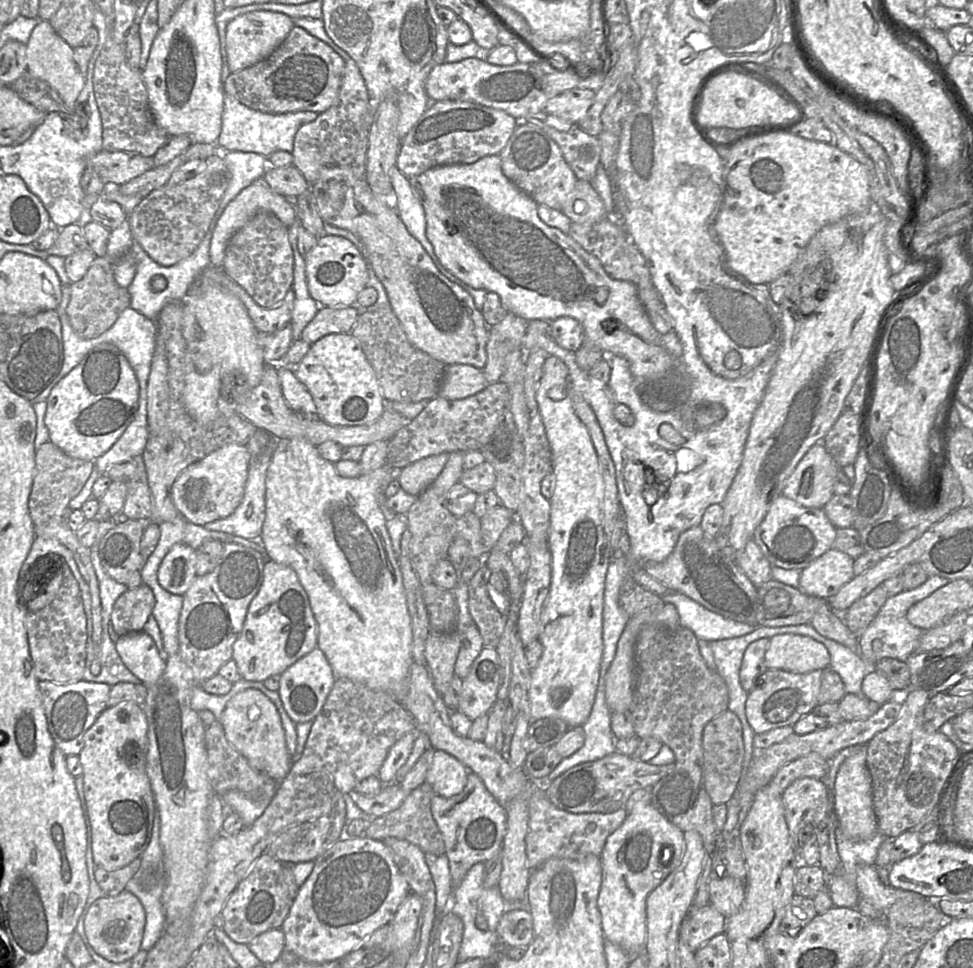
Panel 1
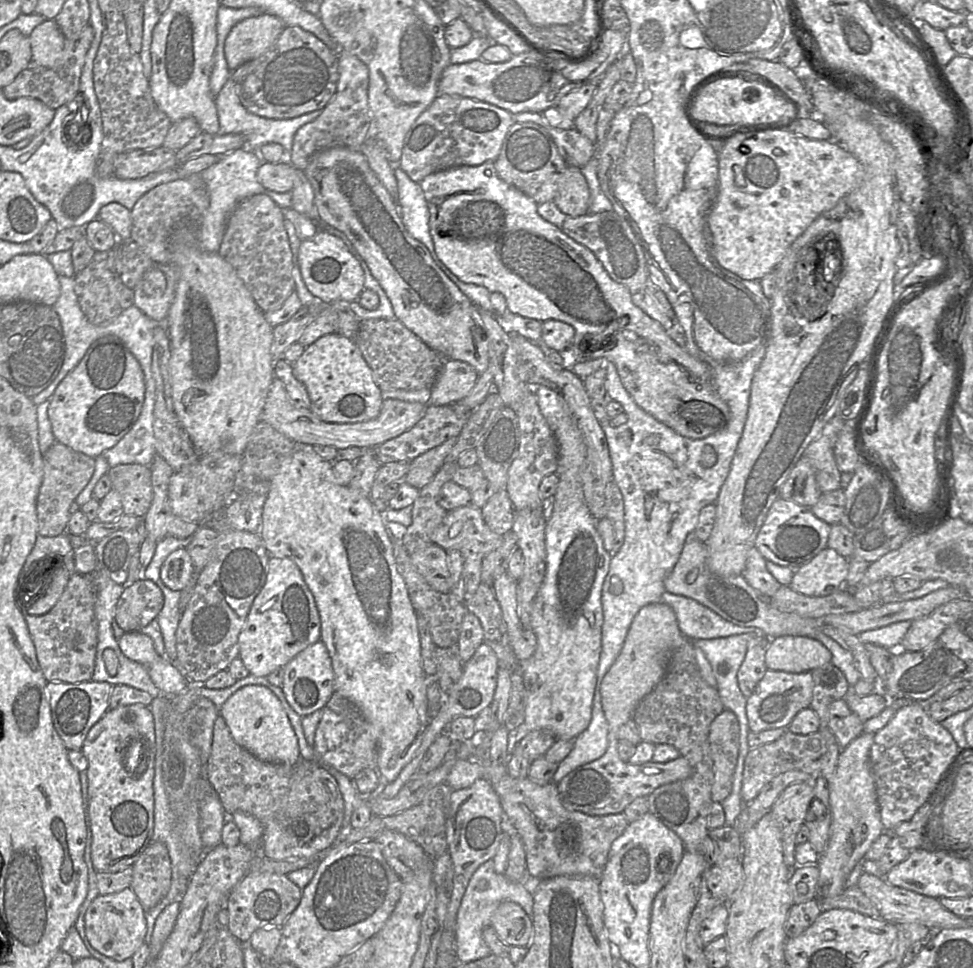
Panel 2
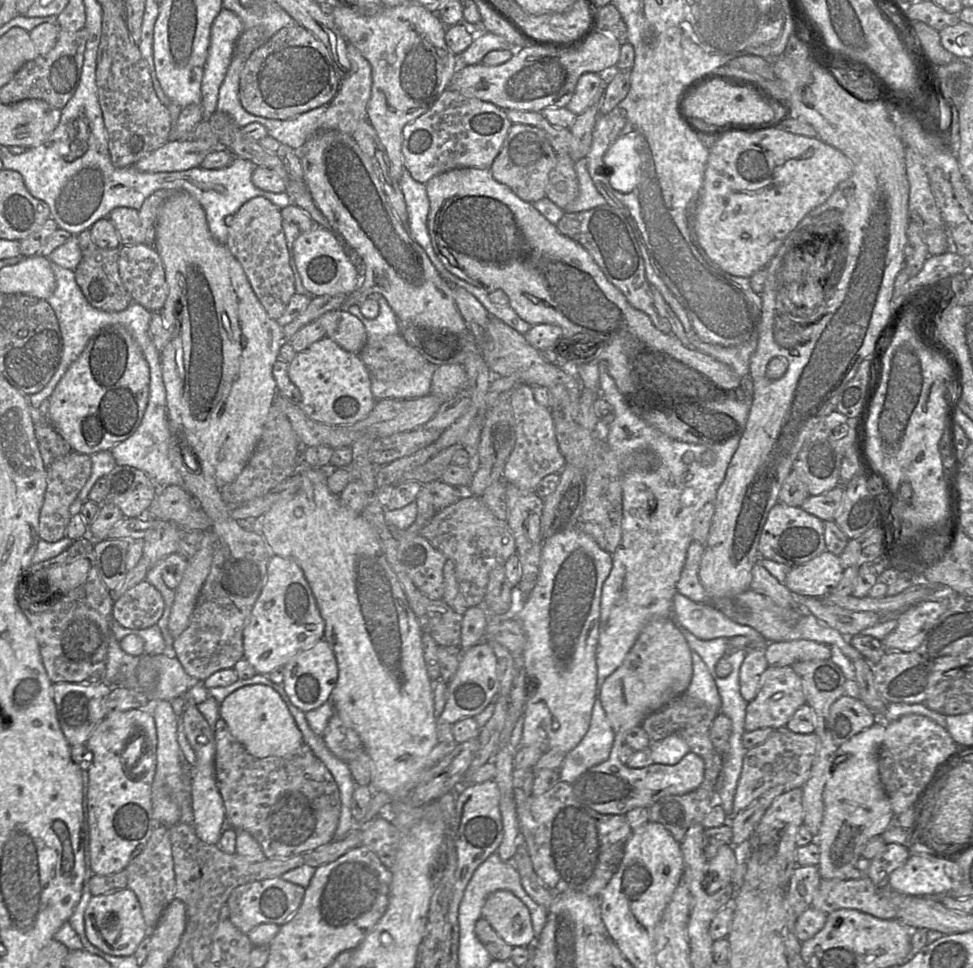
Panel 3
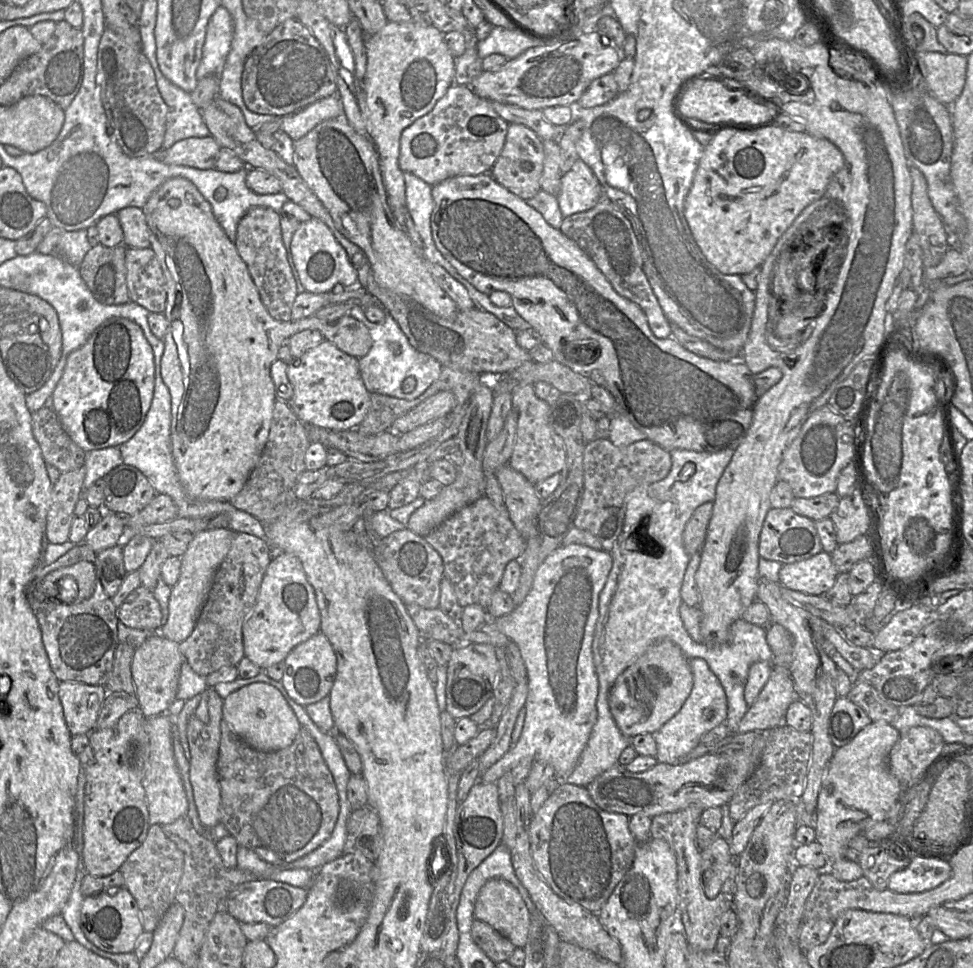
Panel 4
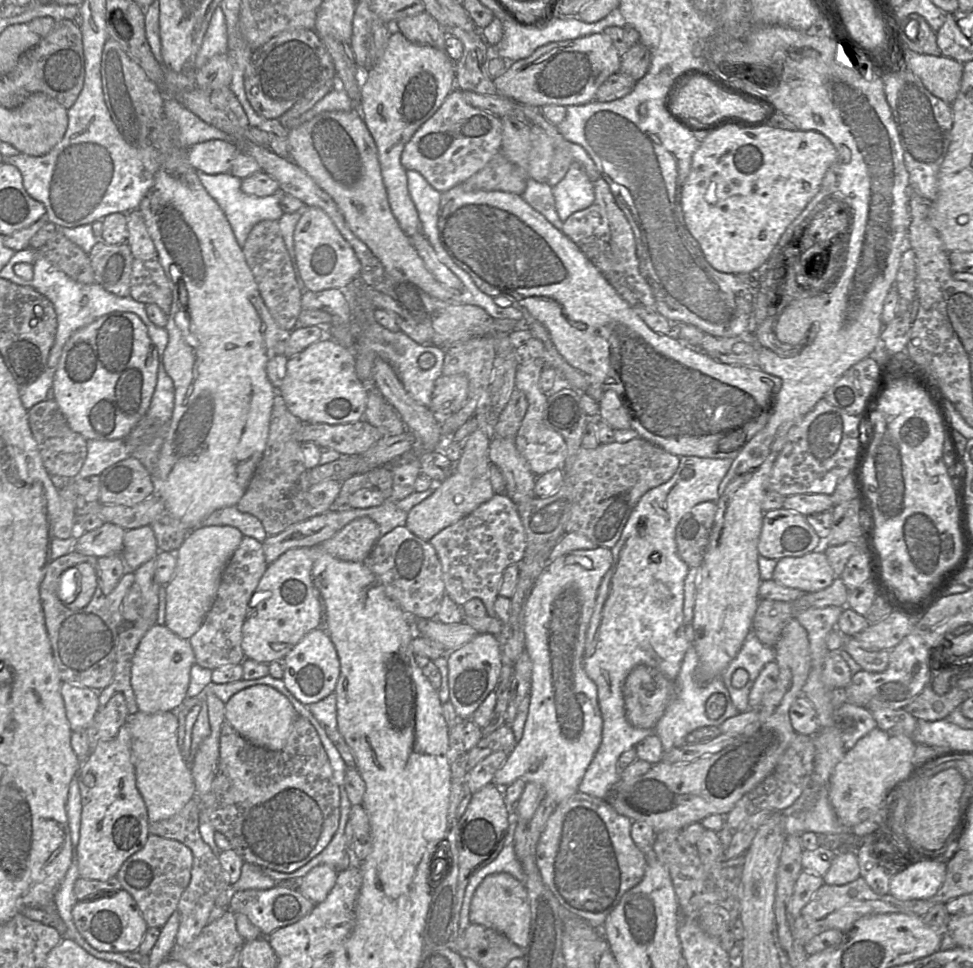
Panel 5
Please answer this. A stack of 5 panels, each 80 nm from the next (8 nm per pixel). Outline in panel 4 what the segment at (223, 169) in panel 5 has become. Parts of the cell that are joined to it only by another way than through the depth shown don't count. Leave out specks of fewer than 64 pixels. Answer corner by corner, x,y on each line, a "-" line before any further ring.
210,135
203,138
187,138
174,143
168,149
154,153
163,163
198,168
215,169
221,146

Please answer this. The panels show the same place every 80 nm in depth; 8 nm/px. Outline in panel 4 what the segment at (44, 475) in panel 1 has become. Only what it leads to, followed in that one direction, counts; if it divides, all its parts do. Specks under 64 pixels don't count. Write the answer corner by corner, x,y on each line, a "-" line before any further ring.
84,465
61,473
52,486
51,502
46,517
46,536
49,543
62,544
69,540
75,505
82,496
85,478

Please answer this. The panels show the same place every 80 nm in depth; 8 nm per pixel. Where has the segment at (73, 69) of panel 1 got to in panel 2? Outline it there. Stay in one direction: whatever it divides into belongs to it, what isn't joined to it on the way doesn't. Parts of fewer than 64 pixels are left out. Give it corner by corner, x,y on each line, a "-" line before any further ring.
45,20
29,36
32,63
52,67
61,57
65,37
54,20

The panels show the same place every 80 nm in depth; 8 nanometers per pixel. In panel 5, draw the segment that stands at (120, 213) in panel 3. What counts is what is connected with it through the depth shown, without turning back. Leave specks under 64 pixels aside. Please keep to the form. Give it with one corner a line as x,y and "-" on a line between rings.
138,209
132,210
126,215
128,244
134,258
151,260
157,258
157,251
147,231
142,214

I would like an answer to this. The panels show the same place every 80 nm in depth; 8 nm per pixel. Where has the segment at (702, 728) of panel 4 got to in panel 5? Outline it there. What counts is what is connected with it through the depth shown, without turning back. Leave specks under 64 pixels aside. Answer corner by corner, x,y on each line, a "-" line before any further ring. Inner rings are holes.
691,646
684,655
679,674
675,680
675,697
668,705
663,717
655,727
655,733
660,738
664,751
686,744
686,738
692,731
701,727
720,726
730,717
736,716
740,713
734,706
730,693
720,676
714,678
705,685
699,685
696,682
694,674
698,665
699,656
694,647
-
717,694
723,694
725,696
726,704
724,705
725,708
720,717
717,719
711,719
706,714
706,703
713,695

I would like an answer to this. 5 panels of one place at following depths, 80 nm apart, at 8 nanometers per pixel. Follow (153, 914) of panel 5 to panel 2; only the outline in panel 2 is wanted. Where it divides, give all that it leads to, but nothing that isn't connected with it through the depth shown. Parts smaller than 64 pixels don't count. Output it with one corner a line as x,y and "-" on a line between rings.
150,841
132,865
132,870
130,888
143,909
148,911
167,895
171,887
171,860
166,845

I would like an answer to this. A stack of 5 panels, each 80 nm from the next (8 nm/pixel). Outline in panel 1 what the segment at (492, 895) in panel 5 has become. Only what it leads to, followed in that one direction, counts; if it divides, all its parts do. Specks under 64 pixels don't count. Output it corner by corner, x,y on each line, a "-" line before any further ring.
511,910
500,918
496,933
506,947
528,948
534,939
533,920
528,910

